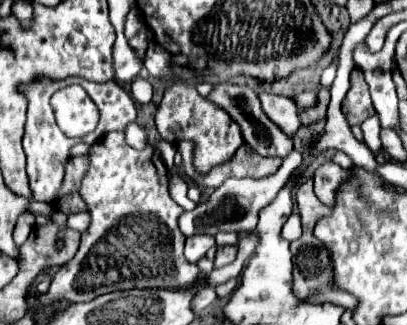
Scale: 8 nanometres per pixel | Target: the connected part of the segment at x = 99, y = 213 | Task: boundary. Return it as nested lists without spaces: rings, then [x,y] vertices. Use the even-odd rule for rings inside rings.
[[[109,132],[103,140],[95,142],[89,150],[89,172],[85,174],[79,194],[85,200],[91,216],[89,228],[81,234],[81,244],[77,254],[61,266],[55,274],[51,288],[47,294],[39,298],[37,304],[51,304],[57,300],[69,302],[89,302],[101,294],[115,290],[131,290],[131,288],[167,288],[167,290],[191,290],[203,286],[205,274],[189,264],[183,256],[185,236],[179,230],[179,216],[183,208],[169,194],[169,170],[161,160],[161,152],[147,142],[147,148],[135,150],[125,138],[113,138],[115,132]]]

